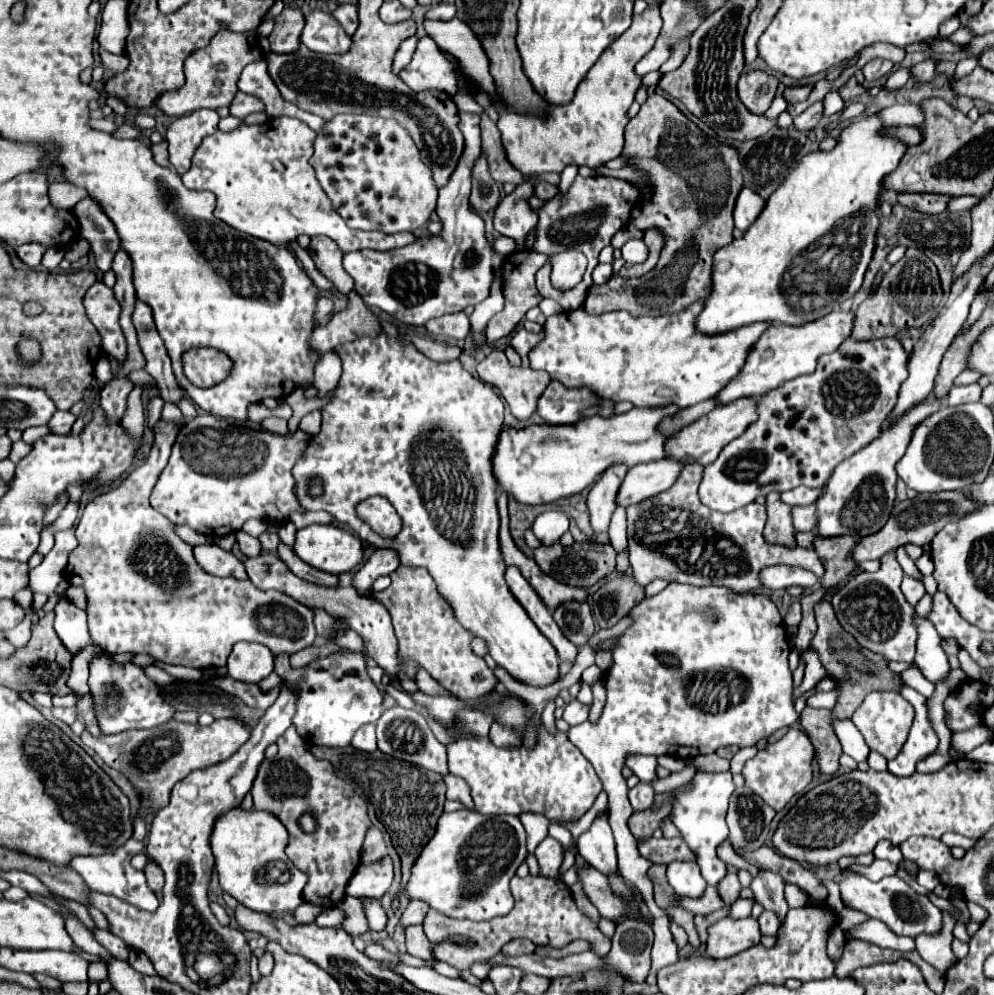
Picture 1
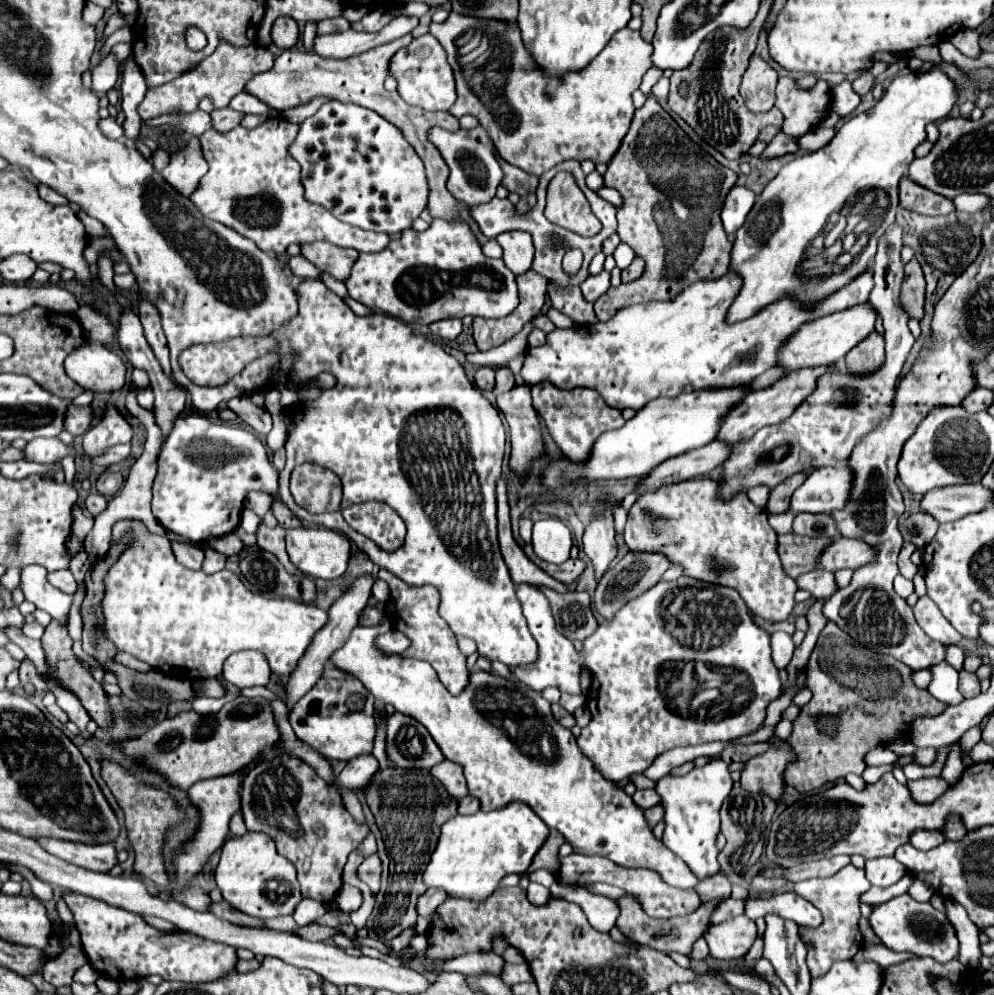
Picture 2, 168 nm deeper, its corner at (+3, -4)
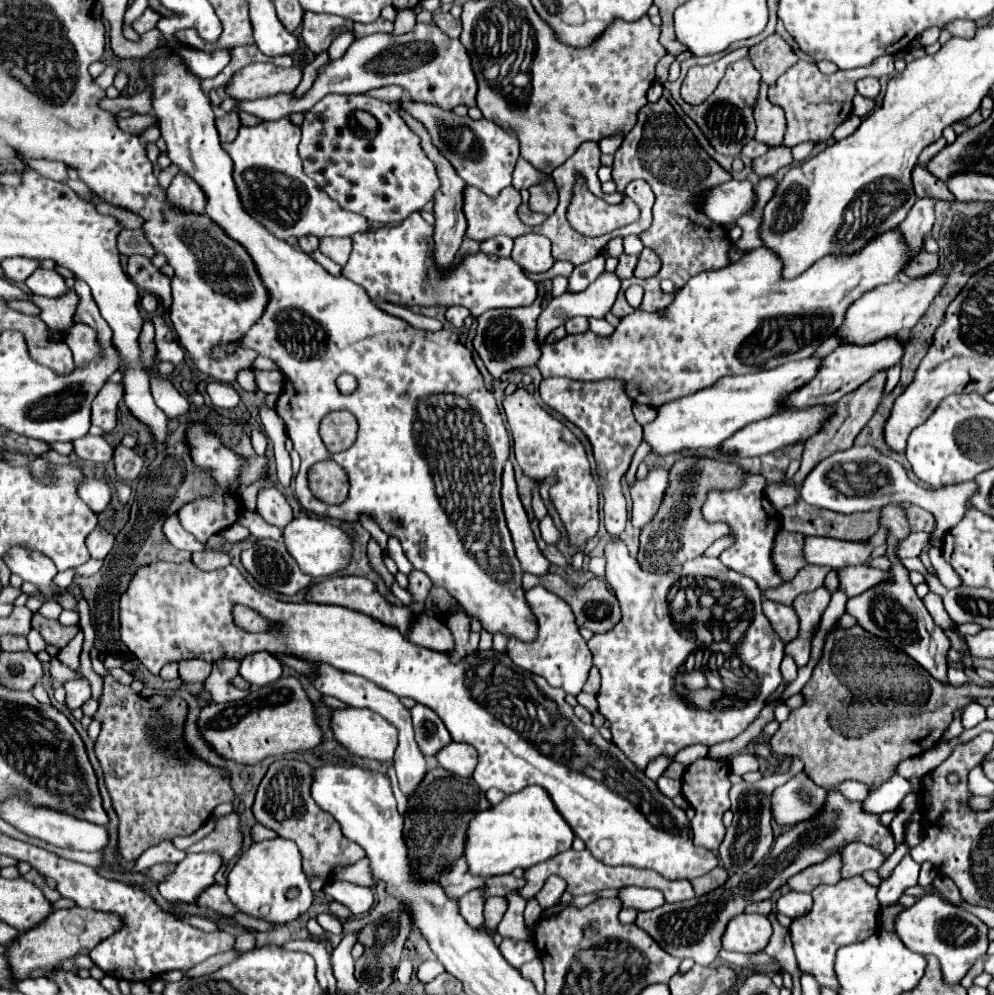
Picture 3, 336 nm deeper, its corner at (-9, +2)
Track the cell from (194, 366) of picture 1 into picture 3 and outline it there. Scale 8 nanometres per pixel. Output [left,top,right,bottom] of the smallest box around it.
[145,54,537,640]

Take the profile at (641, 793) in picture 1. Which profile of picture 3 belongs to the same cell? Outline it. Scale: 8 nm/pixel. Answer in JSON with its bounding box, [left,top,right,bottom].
[657,776,681,798]

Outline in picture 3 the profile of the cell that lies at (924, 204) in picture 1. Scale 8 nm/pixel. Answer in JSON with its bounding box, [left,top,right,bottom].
[913,164,955,202]

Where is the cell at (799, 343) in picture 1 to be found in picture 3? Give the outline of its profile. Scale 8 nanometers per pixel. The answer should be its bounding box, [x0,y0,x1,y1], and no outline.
[835,270,945,344]

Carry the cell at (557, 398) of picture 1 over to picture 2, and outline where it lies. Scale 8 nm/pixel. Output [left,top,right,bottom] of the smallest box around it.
[531,382,625,464]

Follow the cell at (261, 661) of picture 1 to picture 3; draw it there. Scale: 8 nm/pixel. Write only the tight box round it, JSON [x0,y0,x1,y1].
[239,652,281,686]

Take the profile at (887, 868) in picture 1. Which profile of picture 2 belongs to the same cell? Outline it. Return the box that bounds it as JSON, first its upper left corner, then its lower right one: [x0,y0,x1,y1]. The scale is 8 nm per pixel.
[793,866,869,978]

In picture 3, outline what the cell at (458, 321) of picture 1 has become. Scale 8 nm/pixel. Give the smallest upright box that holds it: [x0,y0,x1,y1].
[445,306,469,328]

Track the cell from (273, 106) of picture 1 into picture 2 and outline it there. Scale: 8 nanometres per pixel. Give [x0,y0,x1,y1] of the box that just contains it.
[229,92,271,114]

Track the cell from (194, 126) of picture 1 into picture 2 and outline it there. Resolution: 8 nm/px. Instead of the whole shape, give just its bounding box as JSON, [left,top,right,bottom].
[161,138,209,198]

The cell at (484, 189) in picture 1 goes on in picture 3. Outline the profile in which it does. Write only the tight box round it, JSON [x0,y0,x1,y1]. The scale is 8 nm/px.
[403,102,519,196]

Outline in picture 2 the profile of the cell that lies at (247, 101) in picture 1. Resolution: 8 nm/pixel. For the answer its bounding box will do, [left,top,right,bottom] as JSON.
[211,108,241,132]

